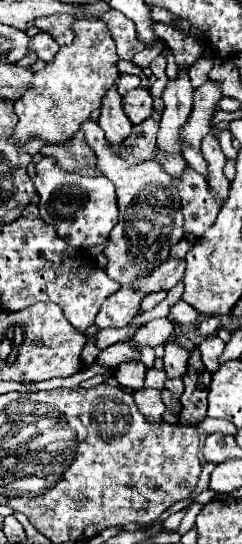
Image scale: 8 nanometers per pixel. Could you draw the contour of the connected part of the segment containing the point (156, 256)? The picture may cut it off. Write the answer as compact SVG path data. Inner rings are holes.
M88 120L84 122L82 130L88 145L94 148L98 156L98 168L116 186L118 210L122 212L122 218L112 228L108 246L104 248L104 254L108 256L108 260L114 260L108 274L114 280L118 276L148 276L162 262L168 260L170 248L184 236L182 202L178 192L174 190L174 182L170 174L164 170L160 160L148 160L128 170L128 164L106 148L104 130L98 126L98 122ZM124 212L130 212L130 214L124 214Z

